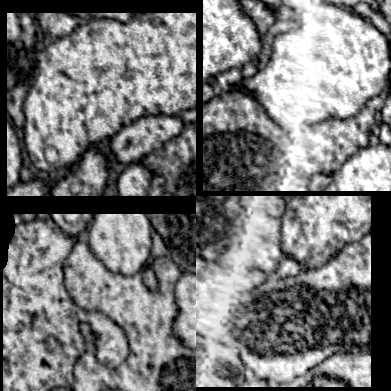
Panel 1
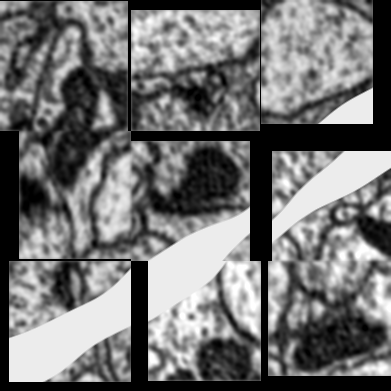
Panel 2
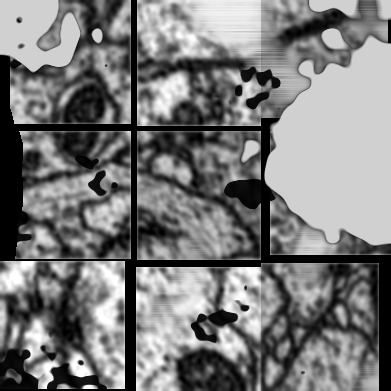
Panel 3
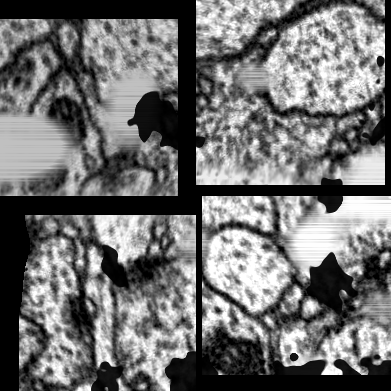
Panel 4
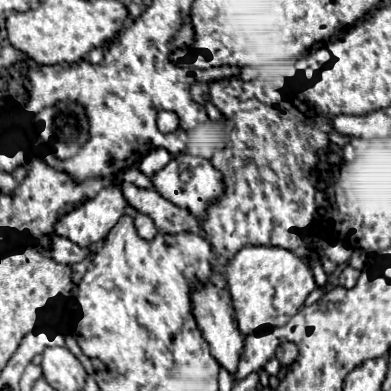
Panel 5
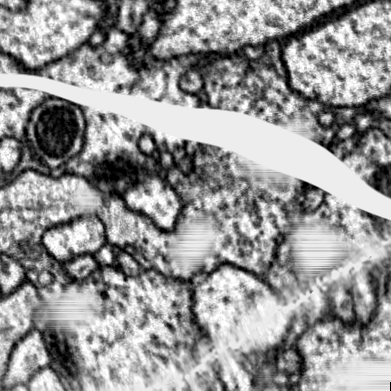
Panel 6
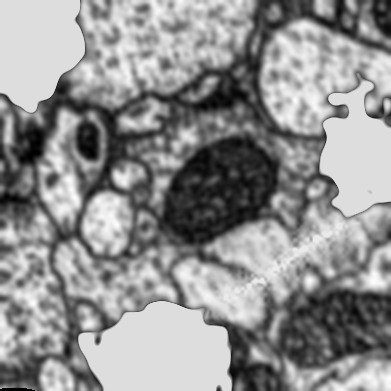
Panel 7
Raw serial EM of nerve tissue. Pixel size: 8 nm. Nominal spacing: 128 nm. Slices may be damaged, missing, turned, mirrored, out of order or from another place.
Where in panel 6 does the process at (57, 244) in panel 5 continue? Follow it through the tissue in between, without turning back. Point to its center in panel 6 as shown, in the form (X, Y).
(81, 268)

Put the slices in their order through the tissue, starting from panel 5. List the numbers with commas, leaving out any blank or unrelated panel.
5, 6, 3, 4, 2, 7, 1

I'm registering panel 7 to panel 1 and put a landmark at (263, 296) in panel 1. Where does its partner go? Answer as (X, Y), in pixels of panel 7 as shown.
(296, 300)

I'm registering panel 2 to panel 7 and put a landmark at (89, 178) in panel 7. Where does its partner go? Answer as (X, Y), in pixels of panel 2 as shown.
(112, 143)

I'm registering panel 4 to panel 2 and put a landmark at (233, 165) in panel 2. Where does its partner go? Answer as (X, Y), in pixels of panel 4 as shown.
(233, 151)

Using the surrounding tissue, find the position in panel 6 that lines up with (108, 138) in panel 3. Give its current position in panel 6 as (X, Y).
(84, 147)

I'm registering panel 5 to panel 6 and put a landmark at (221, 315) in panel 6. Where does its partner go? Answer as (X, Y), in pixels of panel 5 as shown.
(246, 289)

